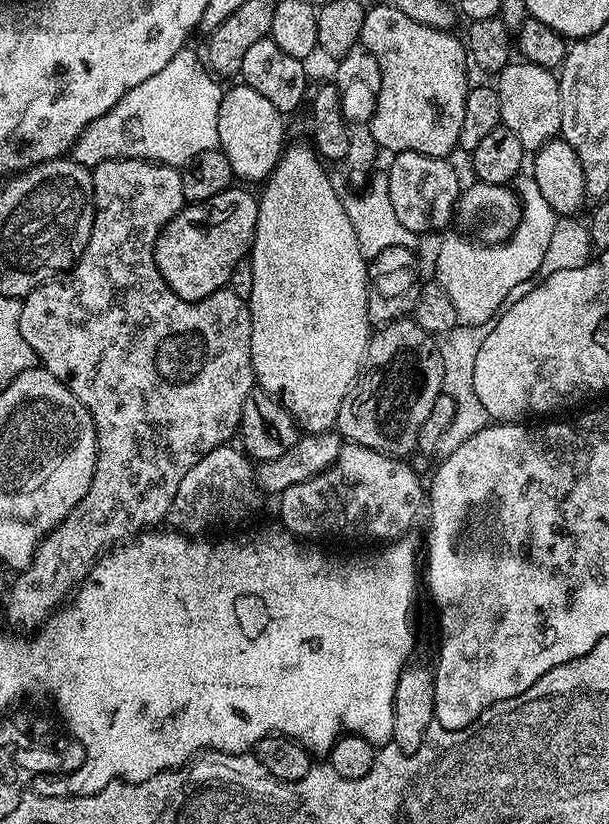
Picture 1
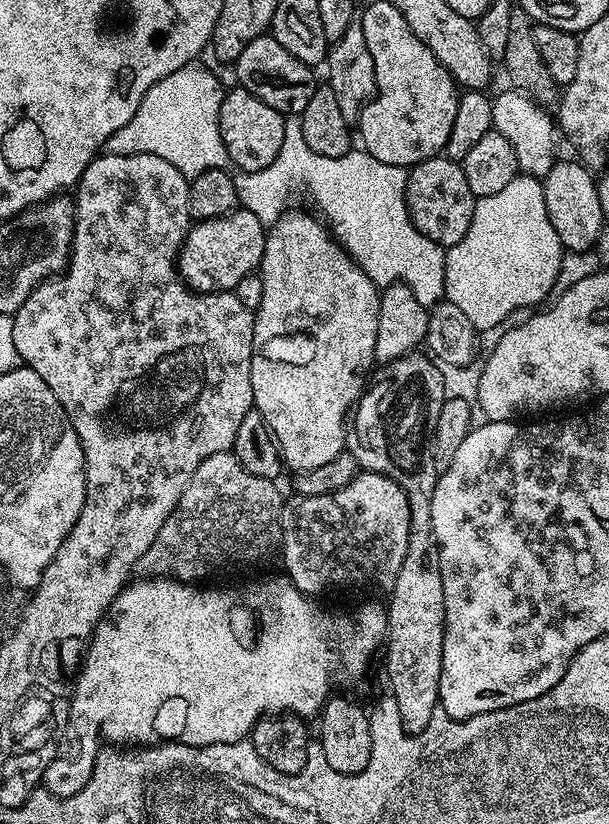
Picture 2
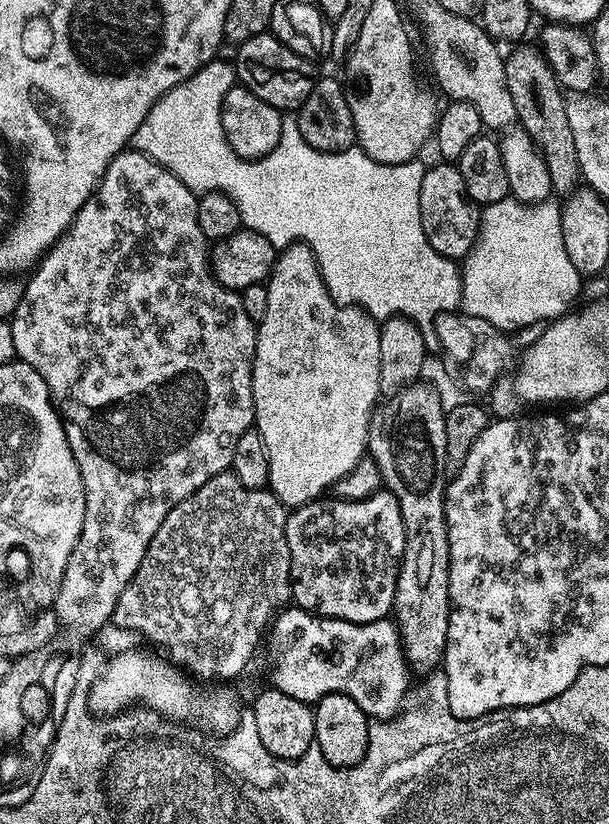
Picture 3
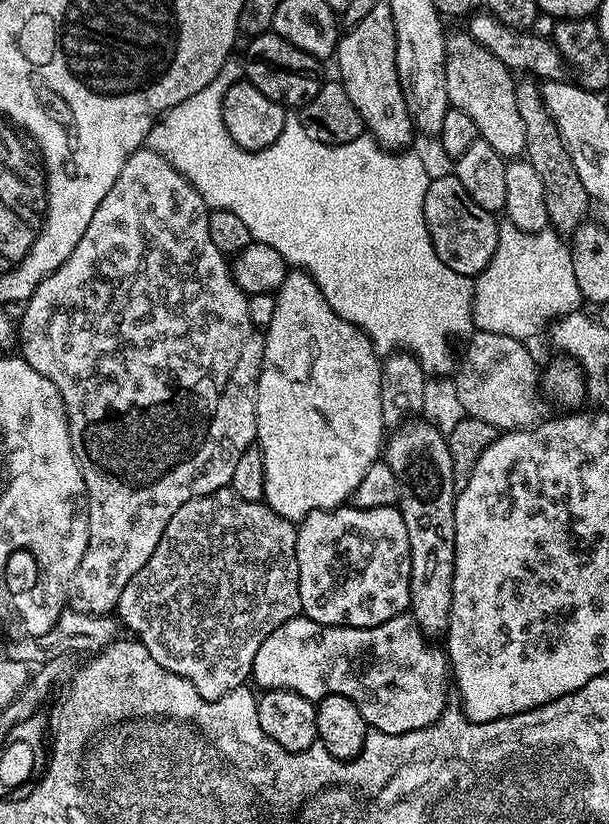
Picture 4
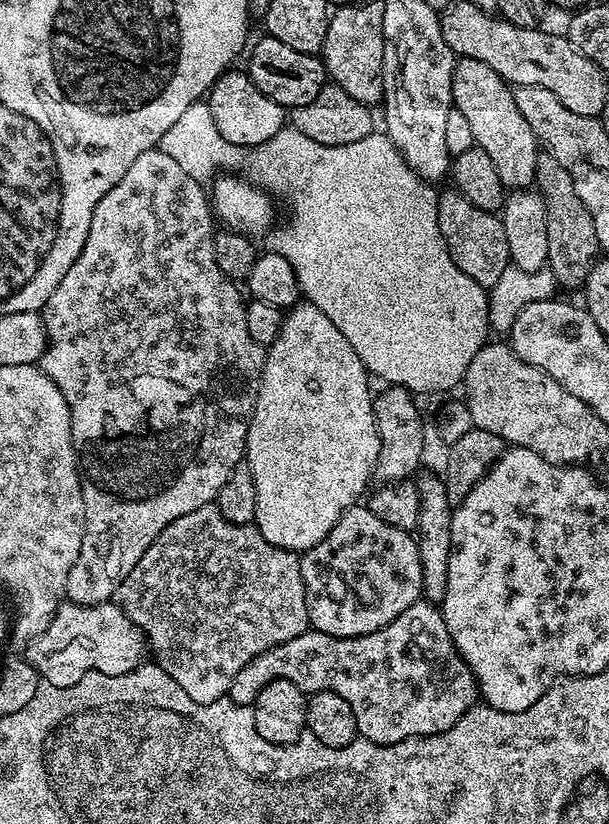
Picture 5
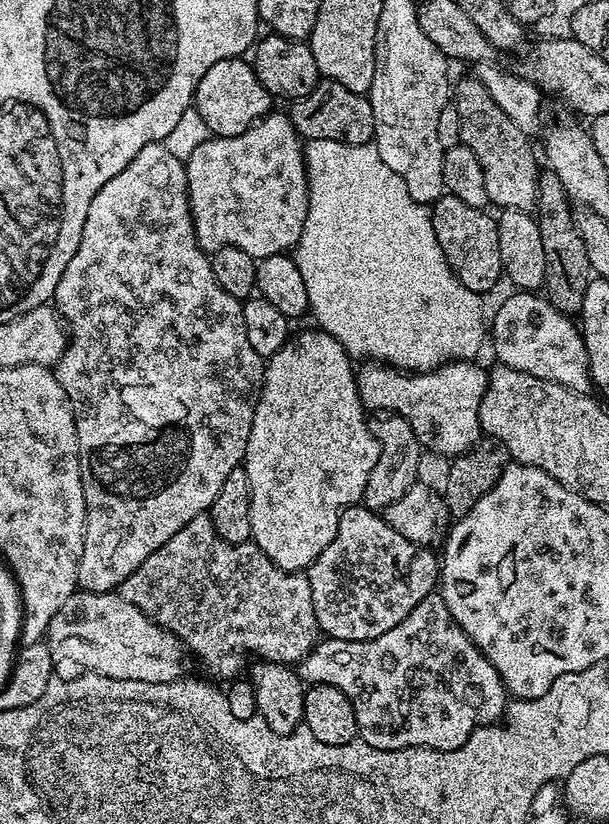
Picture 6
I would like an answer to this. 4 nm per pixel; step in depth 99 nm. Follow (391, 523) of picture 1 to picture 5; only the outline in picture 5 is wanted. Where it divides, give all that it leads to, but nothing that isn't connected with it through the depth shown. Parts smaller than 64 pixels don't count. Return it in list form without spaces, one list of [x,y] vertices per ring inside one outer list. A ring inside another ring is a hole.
[[[353,506],[338,518],[338,522],[318,542],[299,557],[308,603],[308,623],[317,632],[331,636],[365,636],[398,618],[422,596],[422,562],[416,537],[411,531],[382,522],[366,506]]]

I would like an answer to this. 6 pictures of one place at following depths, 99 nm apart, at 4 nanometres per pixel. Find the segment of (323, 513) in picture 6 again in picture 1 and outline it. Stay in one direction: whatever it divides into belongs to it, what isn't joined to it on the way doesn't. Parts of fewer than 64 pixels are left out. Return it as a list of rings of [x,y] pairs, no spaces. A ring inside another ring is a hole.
[[[289,143],[285,147],[284,151],[280,153],[280,161],[276,163],[276,169],[263,185],[263,188],[265,187],[264,193],[259,193],[260,209],[258,210],[256,233],[252,239],[252,251],[250,253],[252,269],[254,270],[254,290],[246,298],[246,303],[252,315],[250,354],[252,355],[252,374],[255,383],[263,391],[270,392],[277,397],[305,433],[323,434],[335,429],[342,398],[352,389],[353,384],[360,380],[362,369],[366,364],[365,356],[370,337],[370,321],[368,318],[370,277],[368,275],[369,261],[366,259],[364,251],[360,249],[360,239],[348,217],[345,201],[342,196],[340,200],[339,194],[336,193],[336,188],[332,185],[327,170],[324,169],[327,168],[325,161],[317,156],[315,147],[305,144]]]

